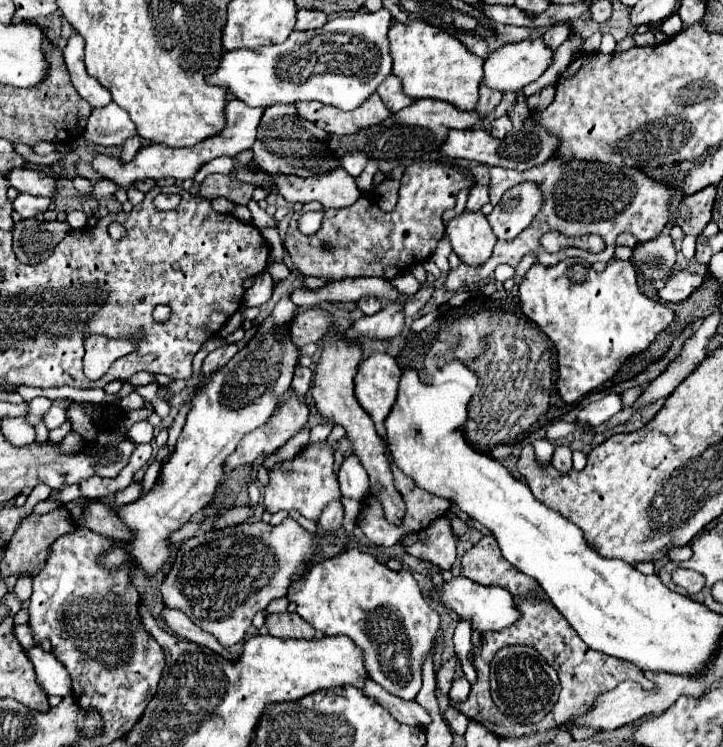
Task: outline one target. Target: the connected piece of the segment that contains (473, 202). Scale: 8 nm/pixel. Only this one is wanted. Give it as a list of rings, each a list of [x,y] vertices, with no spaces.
[[[475,185],[467,199],[467,211],[479,211],[485,203],[489,203],[489,185]]]

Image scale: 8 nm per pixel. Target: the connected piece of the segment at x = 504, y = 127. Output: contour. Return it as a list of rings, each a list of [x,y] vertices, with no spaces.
[[[507,115],[495,119],[495,121],[491,123],[491,131],[489,131],[489,133],[491,133],[493,137],[497,137],[497,139],[503,139],[505,135],[511,133],[511,119],[509,119]]]

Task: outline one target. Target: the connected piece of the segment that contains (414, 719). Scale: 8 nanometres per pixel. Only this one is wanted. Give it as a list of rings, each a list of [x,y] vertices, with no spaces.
[[[367,679],[363,691],[369,693],[369,697],[373,697],[377,703],[385,705],[385,709],[389,709],[389,713],[401,721],[401,723],[407,723],[407,725],[421,725],[421,727],[427,727],[431,723],[431,717],[429,713],[417,703],[417,701],[403,701],[403,699],[397,699],[393,695],[389,695],[385,689],[377,687],[377,683],[373,683],[373,679]]]

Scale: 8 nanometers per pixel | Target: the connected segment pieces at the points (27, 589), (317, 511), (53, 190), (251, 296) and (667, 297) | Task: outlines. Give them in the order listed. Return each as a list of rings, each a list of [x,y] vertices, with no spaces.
[[[20,576],[17,579],[17,588],[14,591],[22,602],[28,600],[32,594],[31,578],[28,576]]]
[[[327,441],[303,447],[291,461],[283,461],[281,467],[269,469],[269,483],[263,489],[265,511],[299,511],[303,517],[317,521],[325,505],[333,499],[341,499],[337,477],[333,471],[333,447]]]
[[[15,169],[9,173],[9,185],[19,189],[21,193],[29,193],[29,195],[41,195],[41,197],[55,197],[57,195],[57,179],[37,171],[37,169]]]
[[[265,271],[265,273],[257,275],[253,287],[245,291],[243,305],[245,305],[245,307],[265,305],[265,303],[271,299],[271,295],[273,295],[273,279],[271,279],[271,275]]]
[[[677,271],[667,283],[665,287],[657,293],[661,301],[667,303],[681,303],[683,299],[687,299],[697,287],[701,287],[705,281],[703,275],[699,273],[689,273],[689,271]]]

